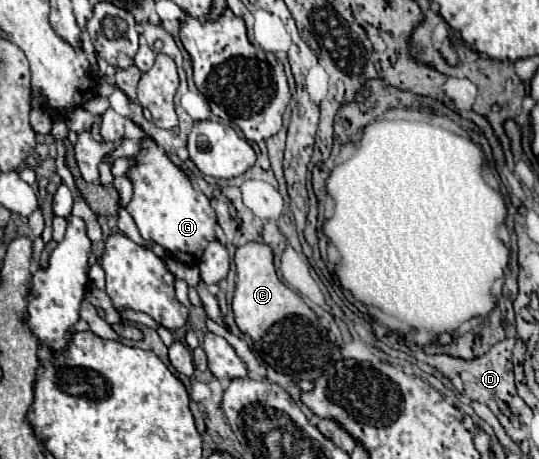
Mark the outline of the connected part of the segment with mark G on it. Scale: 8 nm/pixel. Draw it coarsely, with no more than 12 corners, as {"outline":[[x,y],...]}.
{"outline":[[144,135],[126,171],[140,235],[196,265],[214,241],[204,193]]}

